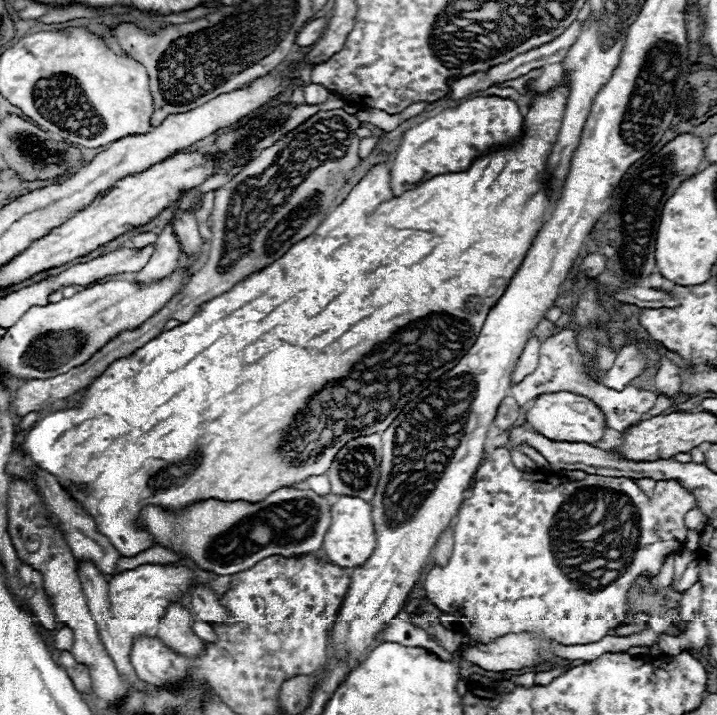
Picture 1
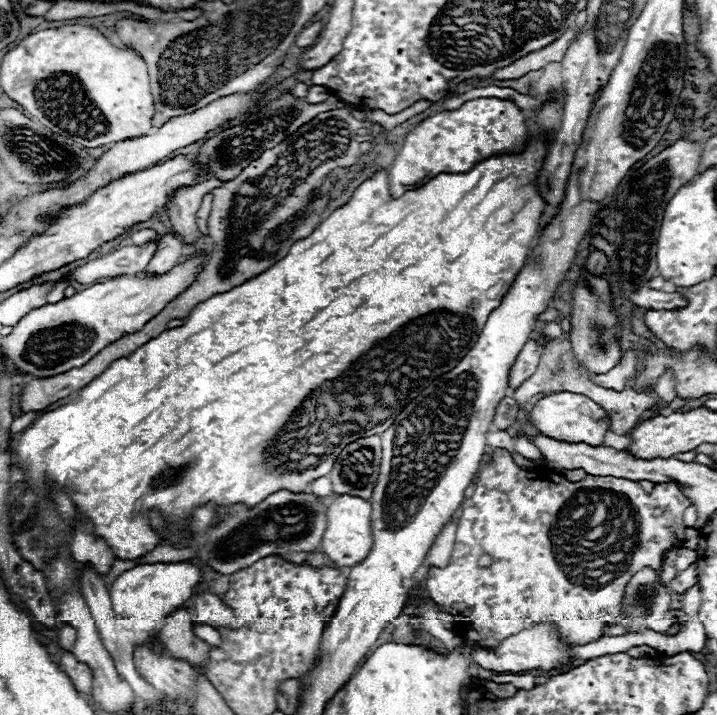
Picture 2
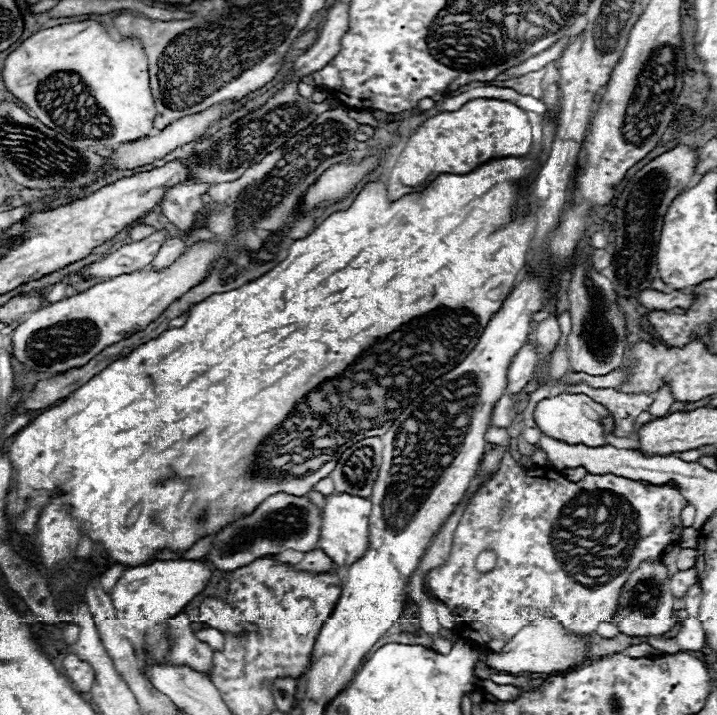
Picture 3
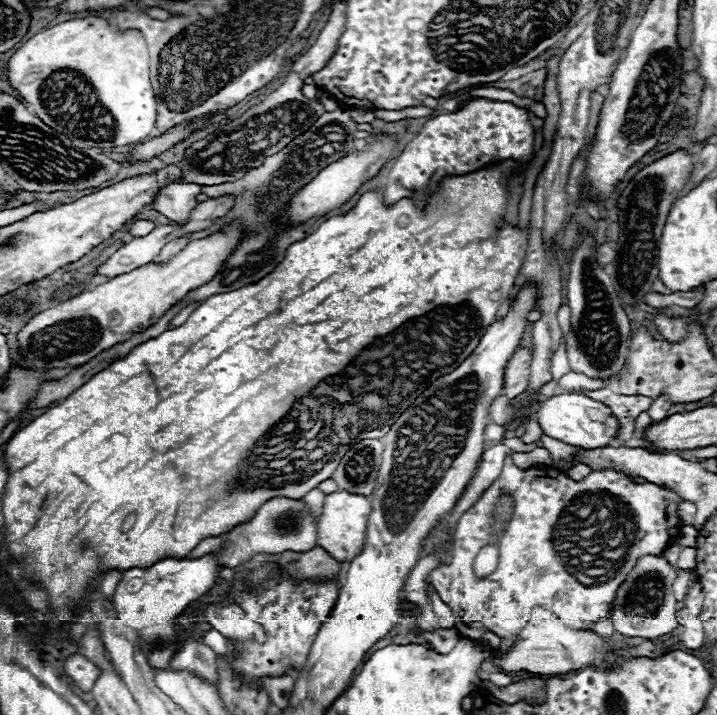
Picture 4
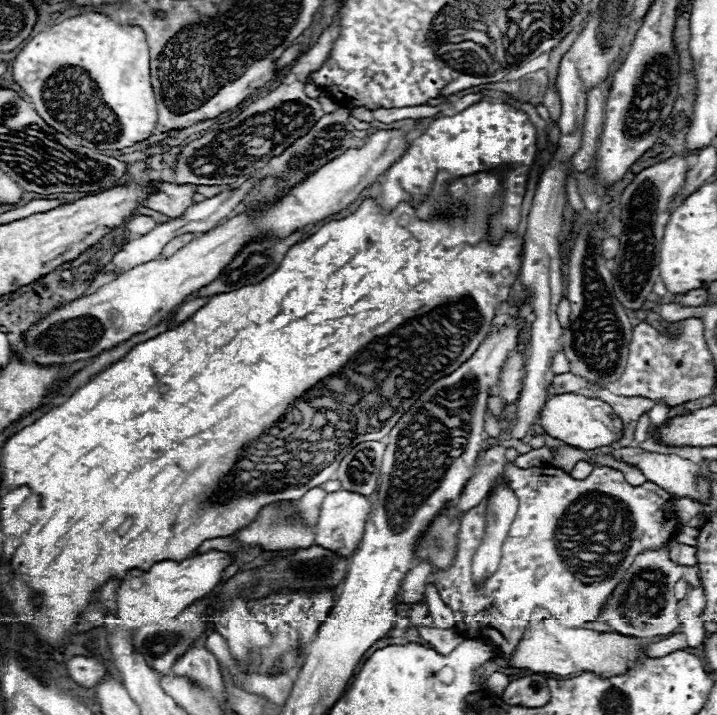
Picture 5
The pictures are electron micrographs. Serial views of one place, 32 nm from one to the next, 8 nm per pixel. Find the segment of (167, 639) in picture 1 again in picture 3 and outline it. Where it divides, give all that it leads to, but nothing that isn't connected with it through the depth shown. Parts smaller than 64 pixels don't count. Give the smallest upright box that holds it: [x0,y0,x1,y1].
[170,614,212,678]

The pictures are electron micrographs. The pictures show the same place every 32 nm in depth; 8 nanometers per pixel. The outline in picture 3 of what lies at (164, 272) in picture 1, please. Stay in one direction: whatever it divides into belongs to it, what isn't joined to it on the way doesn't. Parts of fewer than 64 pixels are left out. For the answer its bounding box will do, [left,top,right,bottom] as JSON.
[152,238,186,268]

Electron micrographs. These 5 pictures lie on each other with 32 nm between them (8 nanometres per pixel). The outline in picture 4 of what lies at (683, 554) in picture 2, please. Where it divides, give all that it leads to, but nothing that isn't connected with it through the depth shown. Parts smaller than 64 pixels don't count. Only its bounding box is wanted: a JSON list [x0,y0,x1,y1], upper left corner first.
[678,546,696,568]

